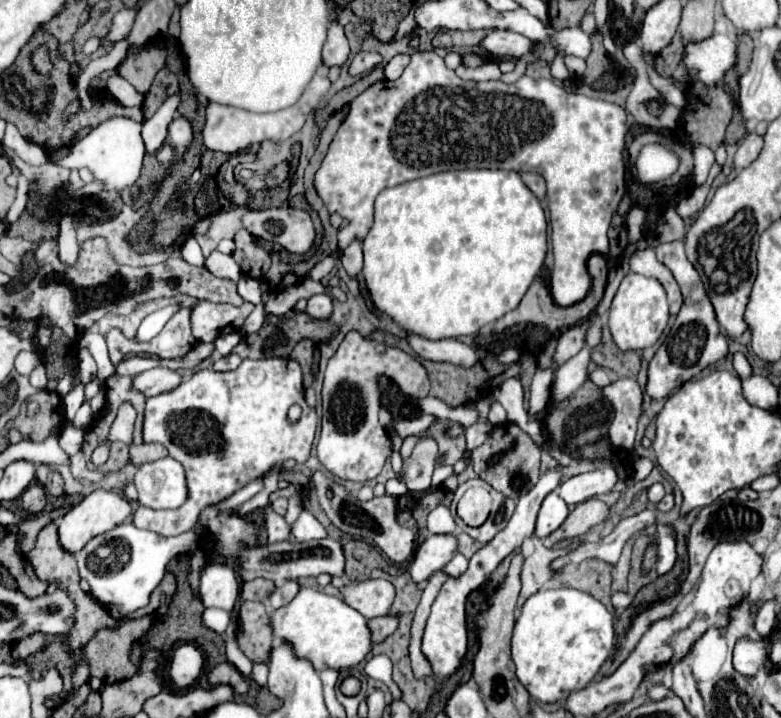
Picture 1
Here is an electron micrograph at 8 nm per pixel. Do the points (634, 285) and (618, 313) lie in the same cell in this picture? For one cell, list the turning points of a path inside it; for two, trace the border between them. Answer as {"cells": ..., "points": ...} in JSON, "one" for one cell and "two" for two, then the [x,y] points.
{"cells":"one","points":[[630,302]]}

